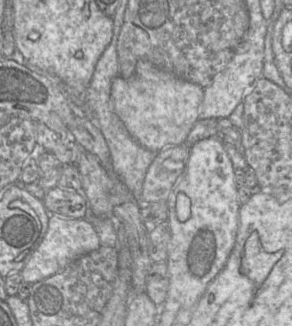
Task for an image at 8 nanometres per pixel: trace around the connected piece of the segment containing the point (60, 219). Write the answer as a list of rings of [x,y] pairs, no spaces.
[[[49,214],[45,236],[19,273],[24,282],[33,284],[63,271],[73,261],[100,246],[99,236],[87,219],[71,219],[57,214]]]

